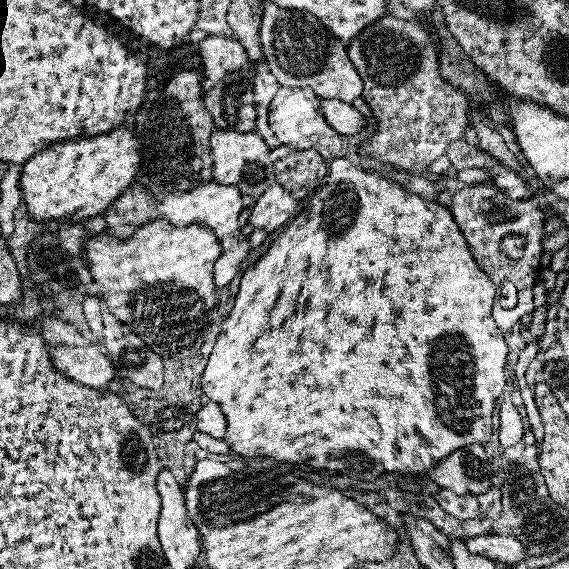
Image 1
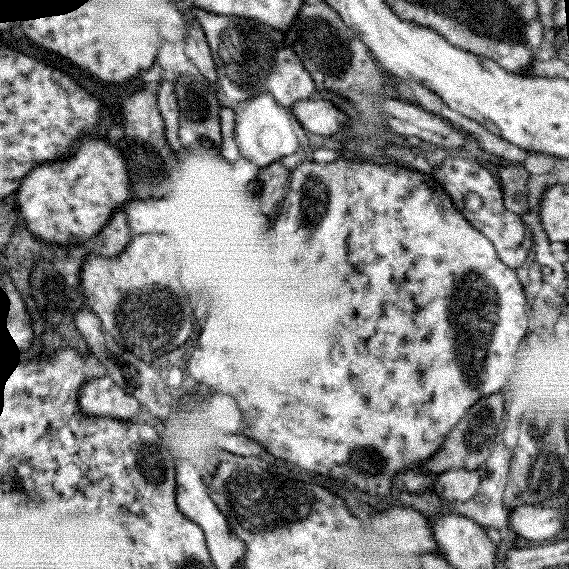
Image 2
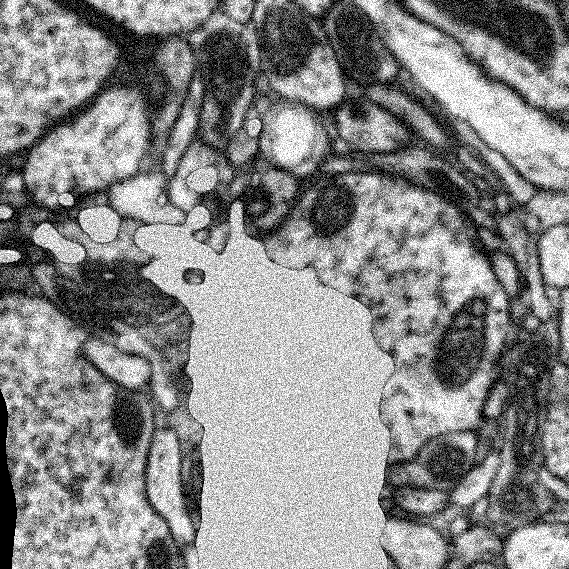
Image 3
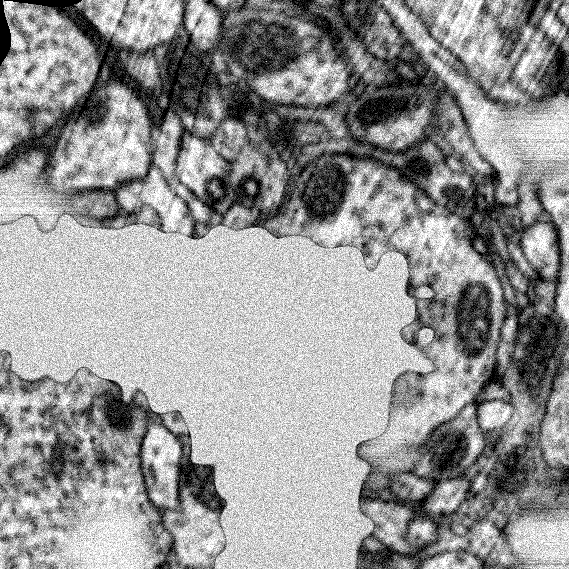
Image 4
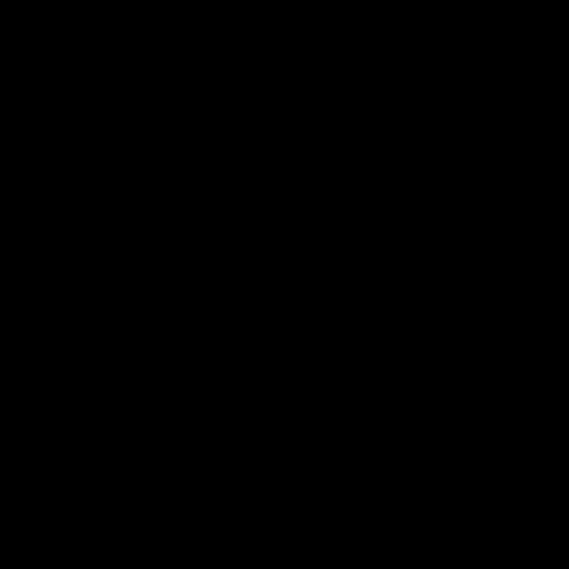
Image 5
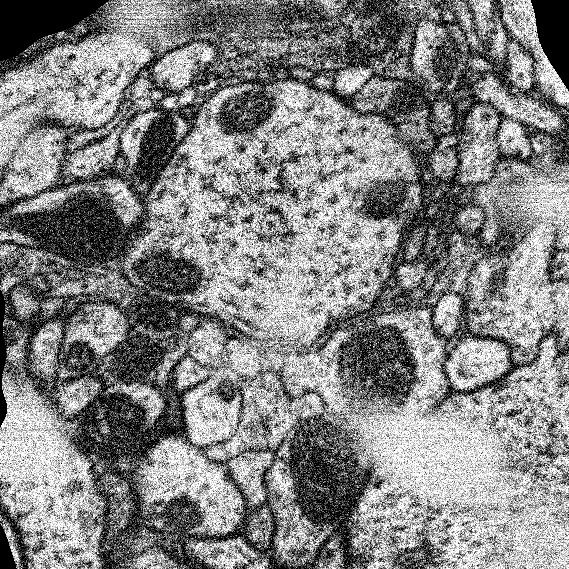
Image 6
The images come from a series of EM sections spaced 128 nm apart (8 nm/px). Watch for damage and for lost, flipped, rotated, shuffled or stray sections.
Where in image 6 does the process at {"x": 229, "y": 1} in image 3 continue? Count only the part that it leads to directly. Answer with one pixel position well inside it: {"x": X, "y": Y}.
{"x": 72, "y": 397}

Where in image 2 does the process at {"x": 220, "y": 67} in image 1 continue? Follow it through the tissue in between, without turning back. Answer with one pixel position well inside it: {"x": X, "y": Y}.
{"x": 167, "y": 100}

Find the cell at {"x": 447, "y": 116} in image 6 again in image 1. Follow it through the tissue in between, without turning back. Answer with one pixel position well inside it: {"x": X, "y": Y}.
{"x": 459, "y": 507}

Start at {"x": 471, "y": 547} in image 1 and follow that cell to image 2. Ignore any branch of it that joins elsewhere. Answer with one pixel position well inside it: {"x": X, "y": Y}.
{"x": 537, "y": 525}

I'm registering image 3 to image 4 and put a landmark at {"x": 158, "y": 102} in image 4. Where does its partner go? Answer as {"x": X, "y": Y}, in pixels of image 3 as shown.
{"x": 181, "y": 92}

